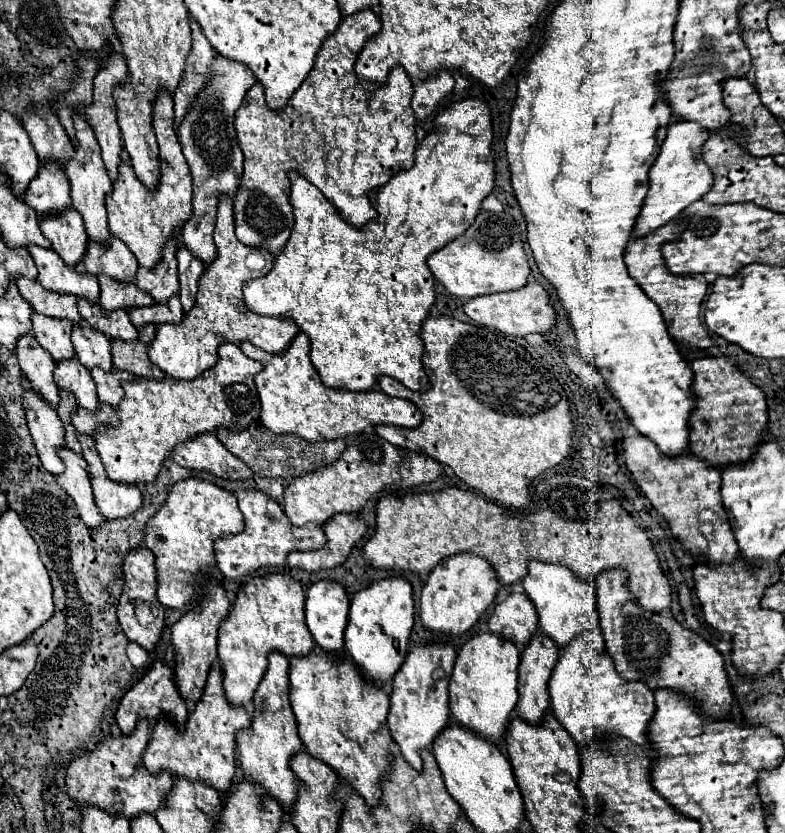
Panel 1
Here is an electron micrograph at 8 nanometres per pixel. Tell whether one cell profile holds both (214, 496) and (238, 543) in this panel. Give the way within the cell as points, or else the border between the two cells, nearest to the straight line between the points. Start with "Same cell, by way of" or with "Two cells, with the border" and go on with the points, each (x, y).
Two cells, with the border (216, 566), (214, 541), (221, 539), (223, 536), (238, 534), (245, 529), (243, 515), (241, 510), (239, 510), (238, 500), (234, 493)

